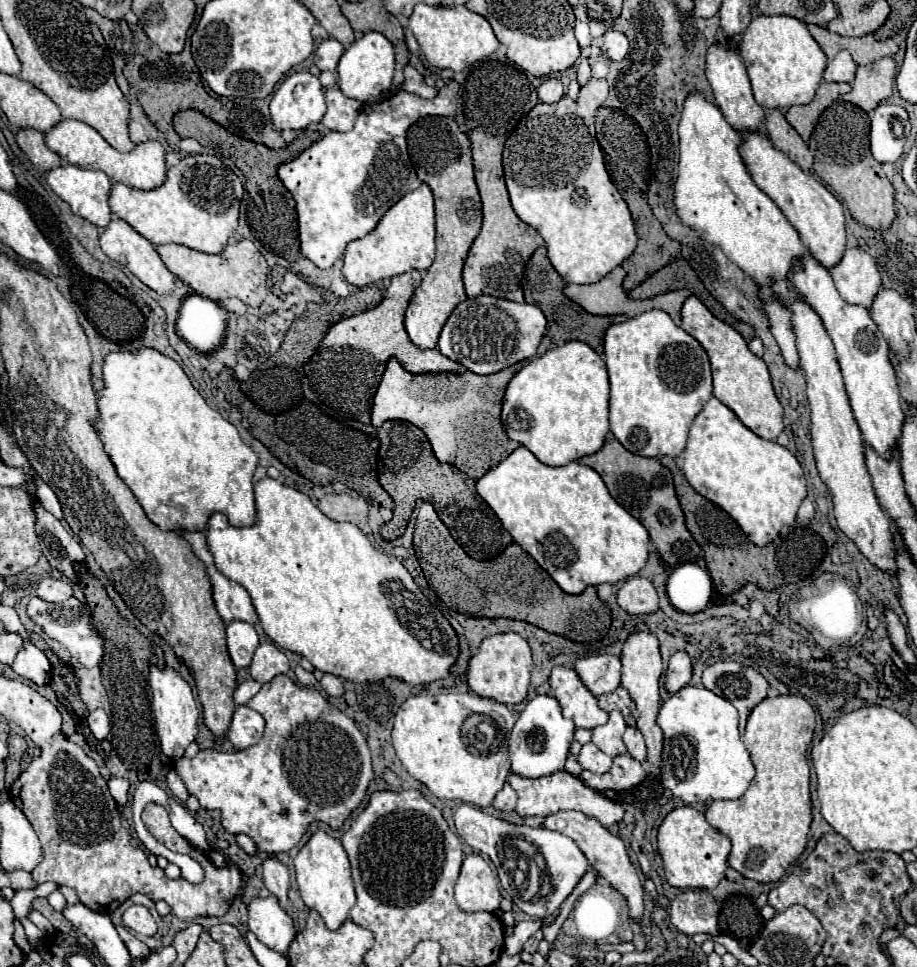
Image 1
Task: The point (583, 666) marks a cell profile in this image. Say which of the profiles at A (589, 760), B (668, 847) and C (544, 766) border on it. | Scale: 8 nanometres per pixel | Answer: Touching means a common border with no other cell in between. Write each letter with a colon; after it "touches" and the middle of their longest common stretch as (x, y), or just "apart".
A: apart
B: apart
C: apart

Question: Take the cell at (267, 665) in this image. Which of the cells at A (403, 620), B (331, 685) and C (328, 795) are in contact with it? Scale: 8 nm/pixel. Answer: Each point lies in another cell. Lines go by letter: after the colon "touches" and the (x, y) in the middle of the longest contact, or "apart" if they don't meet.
A: touches (277, 645)
B: apart
C: touches (276, 676)

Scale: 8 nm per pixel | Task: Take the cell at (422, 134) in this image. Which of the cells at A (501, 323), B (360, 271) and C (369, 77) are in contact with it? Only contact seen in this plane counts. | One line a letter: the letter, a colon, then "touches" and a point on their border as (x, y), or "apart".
A: touches (446, 320)
B: touches (432, 196)
C: apart

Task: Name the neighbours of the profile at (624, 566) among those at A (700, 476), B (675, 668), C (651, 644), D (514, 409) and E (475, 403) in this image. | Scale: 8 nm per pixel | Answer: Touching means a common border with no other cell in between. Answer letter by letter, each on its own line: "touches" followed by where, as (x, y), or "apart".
A: apart
B: apart
C: apart
D: touches (543, 462)
E: touches (498, 463)

